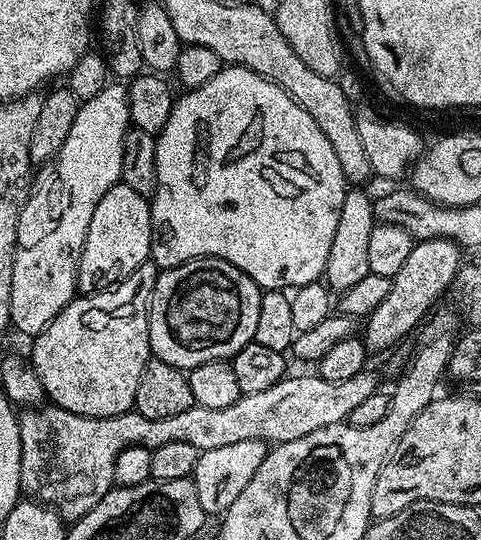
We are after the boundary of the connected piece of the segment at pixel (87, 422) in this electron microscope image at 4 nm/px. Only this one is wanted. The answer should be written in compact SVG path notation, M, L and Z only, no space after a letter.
M364 367L345 383L329 383L318 375L294 377L288 375L269 391L257 395L242 394L229 407L191 405L189 411L169 415L169 419L145 419L137 412L112 417L86 417L54 403L27 407L18 414L21 435L20 490L52 509L70 523L81 519L115 485L113 463L117 455L130 445L144 445L153 450L165 443L193 443L200 451L241 443L241 439L259 439L268 443L292 441L309 435L321 427L342 425L350 418L353 407L358 407L369 395L380 388L379 377Z

